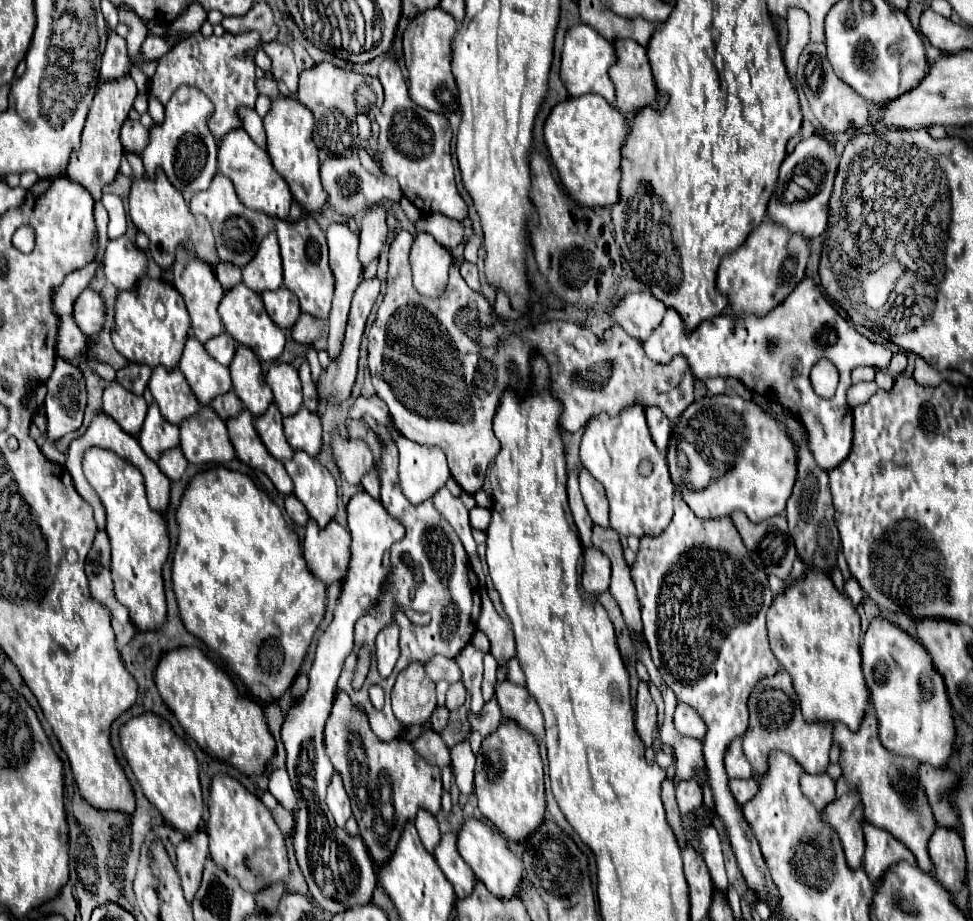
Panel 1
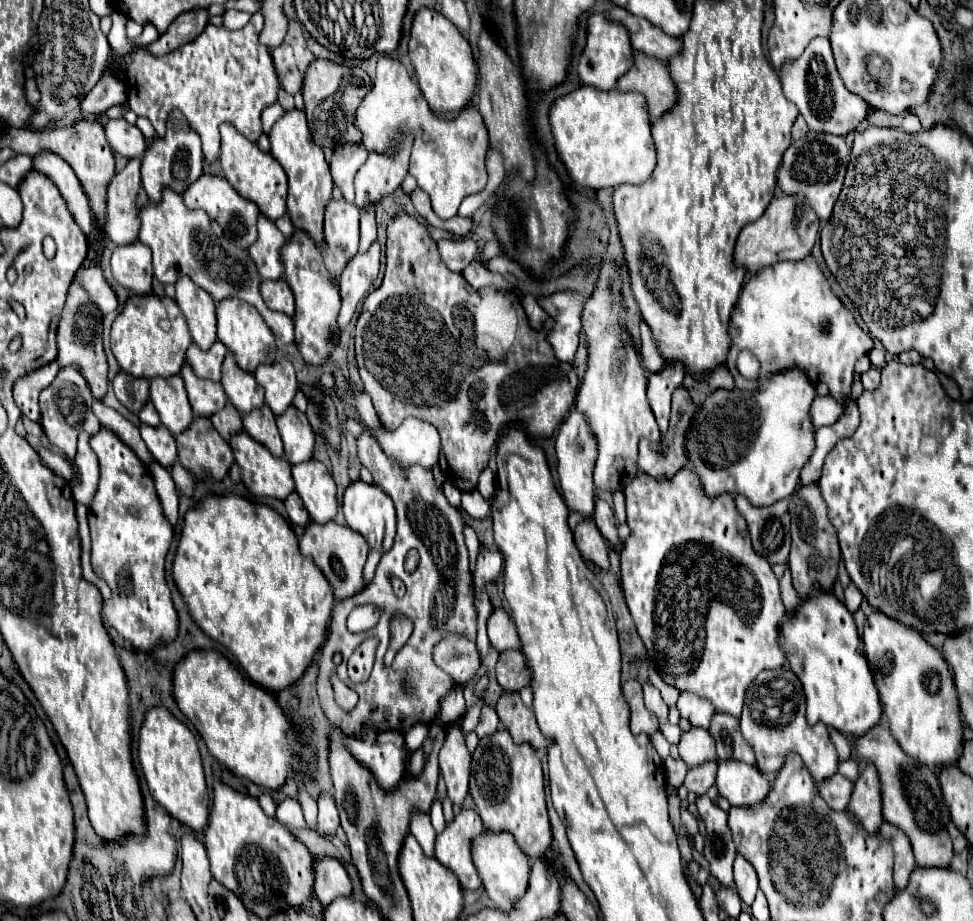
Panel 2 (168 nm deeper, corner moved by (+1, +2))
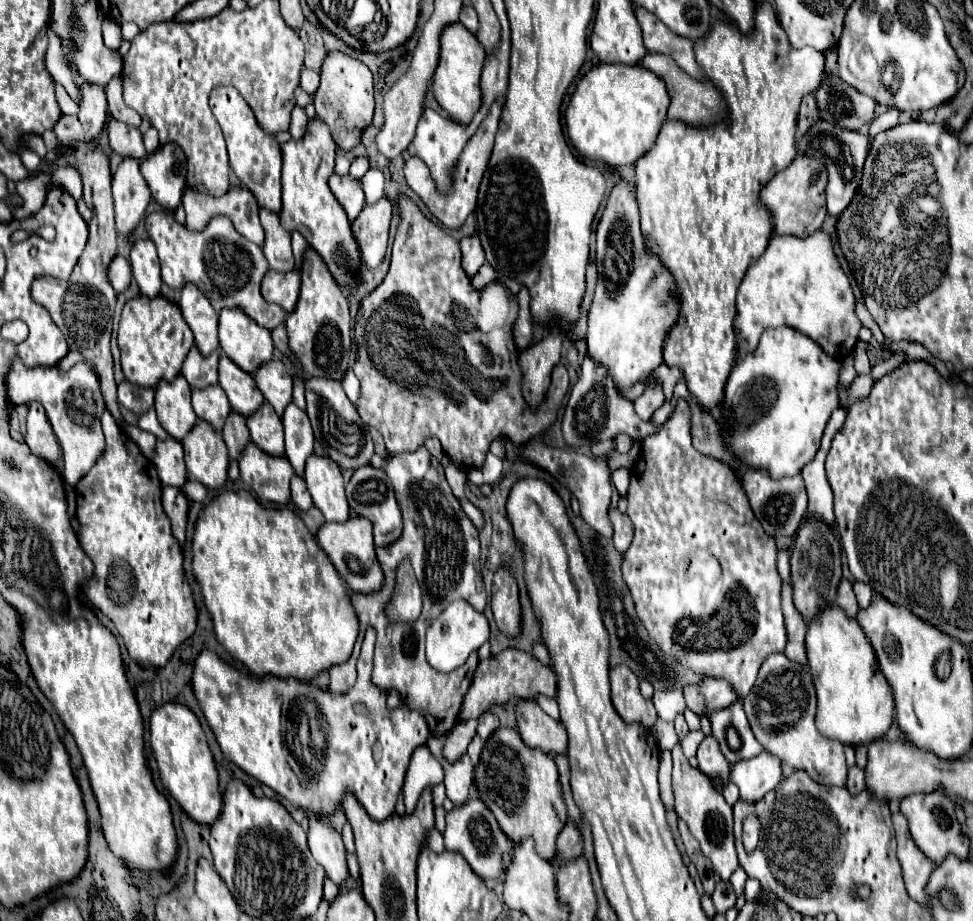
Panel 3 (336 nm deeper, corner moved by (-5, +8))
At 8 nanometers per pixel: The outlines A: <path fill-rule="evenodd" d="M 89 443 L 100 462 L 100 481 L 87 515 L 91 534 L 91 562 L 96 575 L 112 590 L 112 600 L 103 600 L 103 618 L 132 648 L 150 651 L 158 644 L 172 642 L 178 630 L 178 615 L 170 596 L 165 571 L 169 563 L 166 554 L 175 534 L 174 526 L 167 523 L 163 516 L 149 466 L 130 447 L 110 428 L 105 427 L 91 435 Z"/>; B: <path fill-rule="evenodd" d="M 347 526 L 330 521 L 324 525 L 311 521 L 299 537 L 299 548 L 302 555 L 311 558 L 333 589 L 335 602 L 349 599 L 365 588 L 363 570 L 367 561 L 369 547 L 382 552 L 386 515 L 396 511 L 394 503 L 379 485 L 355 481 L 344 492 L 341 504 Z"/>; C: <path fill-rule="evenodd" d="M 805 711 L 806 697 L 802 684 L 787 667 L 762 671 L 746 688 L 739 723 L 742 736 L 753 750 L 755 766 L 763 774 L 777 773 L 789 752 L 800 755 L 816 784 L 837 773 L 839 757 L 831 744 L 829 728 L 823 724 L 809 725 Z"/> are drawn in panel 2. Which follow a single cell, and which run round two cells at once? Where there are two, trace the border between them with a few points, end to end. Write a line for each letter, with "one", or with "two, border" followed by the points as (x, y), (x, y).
A: one
B: two, border (346, 526), (357, 532), (369, 546)
C: one

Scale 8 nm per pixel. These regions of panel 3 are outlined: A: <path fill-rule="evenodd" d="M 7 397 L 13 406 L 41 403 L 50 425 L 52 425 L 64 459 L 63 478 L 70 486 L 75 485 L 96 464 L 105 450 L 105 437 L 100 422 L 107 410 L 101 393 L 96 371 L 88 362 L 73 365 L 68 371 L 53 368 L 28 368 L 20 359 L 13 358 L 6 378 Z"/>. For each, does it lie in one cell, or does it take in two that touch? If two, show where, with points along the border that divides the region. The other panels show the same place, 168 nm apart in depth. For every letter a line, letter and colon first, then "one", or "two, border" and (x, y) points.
A: one

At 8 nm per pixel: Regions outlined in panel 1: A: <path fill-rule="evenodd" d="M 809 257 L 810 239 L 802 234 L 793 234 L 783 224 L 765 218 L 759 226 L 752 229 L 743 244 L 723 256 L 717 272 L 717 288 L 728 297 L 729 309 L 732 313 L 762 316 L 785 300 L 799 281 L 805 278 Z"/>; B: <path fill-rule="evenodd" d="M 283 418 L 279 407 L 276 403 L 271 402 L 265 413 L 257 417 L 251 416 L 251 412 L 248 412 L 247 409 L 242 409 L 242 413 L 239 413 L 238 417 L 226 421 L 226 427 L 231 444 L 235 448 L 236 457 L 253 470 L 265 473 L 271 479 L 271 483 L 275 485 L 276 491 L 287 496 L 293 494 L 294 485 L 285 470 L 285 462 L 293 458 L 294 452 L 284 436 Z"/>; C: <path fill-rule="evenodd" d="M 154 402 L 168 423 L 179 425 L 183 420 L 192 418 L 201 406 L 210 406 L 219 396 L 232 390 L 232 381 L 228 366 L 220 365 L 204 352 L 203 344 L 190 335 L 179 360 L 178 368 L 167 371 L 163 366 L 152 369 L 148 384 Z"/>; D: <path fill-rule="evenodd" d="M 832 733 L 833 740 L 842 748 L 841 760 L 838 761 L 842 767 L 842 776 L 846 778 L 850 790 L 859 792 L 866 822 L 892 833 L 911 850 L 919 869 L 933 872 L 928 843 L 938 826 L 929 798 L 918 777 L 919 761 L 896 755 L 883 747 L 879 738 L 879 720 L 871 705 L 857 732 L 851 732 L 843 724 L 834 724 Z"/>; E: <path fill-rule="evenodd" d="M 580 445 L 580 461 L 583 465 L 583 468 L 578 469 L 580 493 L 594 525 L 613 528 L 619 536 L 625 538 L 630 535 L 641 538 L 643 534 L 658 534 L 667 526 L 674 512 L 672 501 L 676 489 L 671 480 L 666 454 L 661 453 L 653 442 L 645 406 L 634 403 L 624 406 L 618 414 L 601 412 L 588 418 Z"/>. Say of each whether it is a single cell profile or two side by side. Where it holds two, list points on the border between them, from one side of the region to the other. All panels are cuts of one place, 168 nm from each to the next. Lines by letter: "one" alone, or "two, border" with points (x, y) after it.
A: one
B: two, border (254, 417), (252, 425), (258, 439), (271, 455), (284, 464)
C: two, border (178, 368), (192, 394), (201, 405)
D: one
E: two, border (583, 468), (603, 488), (609, 505), (610, 527)

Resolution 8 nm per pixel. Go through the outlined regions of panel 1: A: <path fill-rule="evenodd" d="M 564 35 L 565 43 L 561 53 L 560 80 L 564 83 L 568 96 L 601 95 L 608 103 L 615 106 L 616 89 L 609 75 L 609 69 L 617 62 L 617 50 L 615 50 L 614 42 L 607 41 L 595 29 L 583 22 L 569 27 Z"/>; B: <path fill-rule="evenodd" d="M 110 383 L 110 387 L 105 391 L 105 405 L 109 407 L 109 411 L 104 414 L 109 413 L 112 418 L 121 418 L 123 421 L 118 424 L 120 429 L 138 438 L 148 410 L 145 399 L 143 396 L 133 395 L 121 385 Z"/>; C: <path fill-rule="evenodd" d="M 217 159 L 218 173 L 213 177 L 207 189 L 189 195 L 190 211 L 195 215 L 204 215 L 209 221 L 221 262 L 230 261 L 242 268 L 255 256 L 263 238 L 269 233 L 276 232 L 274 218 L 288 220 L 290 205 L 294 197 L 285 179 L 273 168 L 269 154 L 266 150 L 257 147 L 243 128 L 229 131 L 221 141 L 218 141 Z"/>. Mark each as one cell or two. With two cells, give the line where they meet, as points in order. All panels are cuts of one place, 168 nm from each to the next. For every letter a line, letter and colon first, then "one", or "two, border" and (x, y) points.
A: one
B: one
C: two, border (218, 172), (224, 174), (231, 181), (238, 198), (248, 208), (261, 210), (273, 218)

